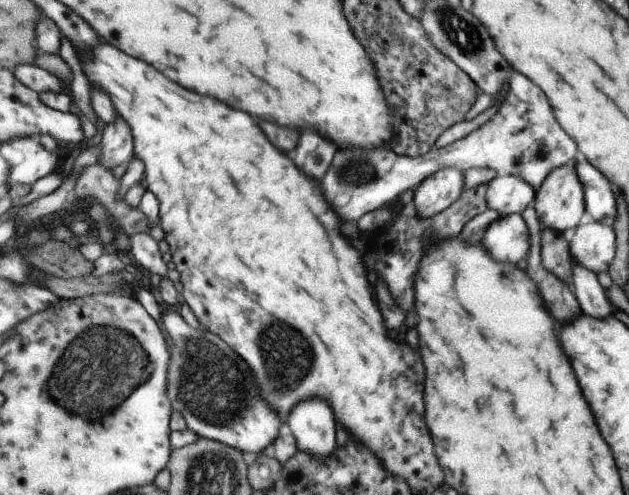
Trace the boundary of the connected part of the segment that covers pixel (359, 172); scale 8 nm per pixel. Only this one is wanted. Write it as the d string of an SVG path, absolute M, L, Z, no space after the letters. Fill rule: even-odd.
M514 72L507 83L508 91L500 101L498 111L478 129L442 149L430 150L420 157L394 155L395 152L386 146L368 151L346 149L334 153L334 159L320 181L322 195L330 199L330 207L334 207L344 221L356 221L364 213L390 203L404 189L414 189L435 171L459 168L463 172L470 167L492 169L500 176L518 176L536 193L554 169L573 163L579 154L572 138L559 127L545 92L533 80Z

